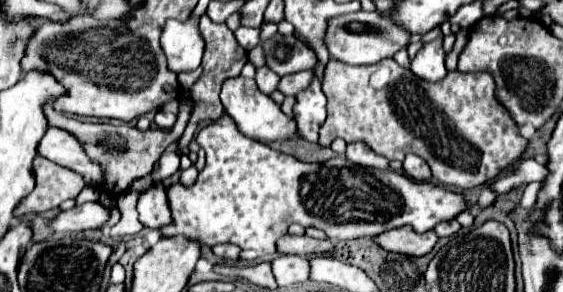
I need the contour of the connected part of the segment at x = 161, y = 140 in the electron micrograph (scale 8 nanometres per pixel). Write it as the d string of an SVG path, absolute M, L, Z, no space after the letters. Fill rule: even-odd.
M180 93L180 113L178 113L178 121L174 123L172 129L148 129L148 131L140 131L134 125L110 125L110 123L84 123L78 119L72 119L64 113L54 111L50 105L44 107L44 115L48 117L48 127L58 127L64 129L68 133L72 133L84 147L84 153L96 161L104 173L104 185L100 187L100 191L106 191L110 197L118 197L122 193L126 193L132 187L132 181L146 177L154 163L160 159L160 155L164 153L164 149L178 141L186 129L186 123L190 119L190 111L192 107L186 103L186 95ZM124 141L124 145L122 145Z

